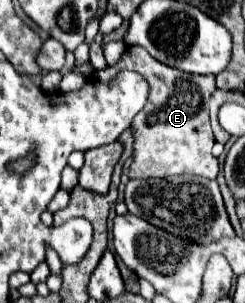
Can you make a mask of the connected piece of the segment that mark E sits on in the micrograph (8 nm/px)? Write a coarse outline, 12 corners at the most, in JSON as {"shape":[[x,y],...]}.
{"shape":[[130,46],[134,70],[148,102],[134,118],[130,178],[216,178],[208,104],[194,76]]}

